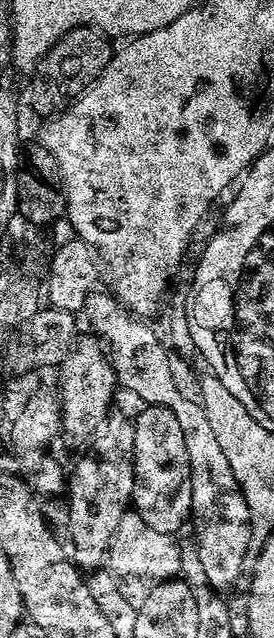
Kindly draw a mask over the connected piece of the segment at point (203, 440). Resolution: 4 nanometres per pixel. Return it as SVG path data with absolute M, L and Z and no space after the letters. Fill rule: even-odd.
M95 289L84 299L83 314L105 344L117 384L137 395L146 405L164 406L172 410L184 432L192 483L191 526L196 551L203 564L207 581L213 590L224 593L239 579L246 553L250 551L251 511L244 499L239 481L208 422L199 400L190 401L177 387L167 346L147 326L145 320L119 304L111 292Z

